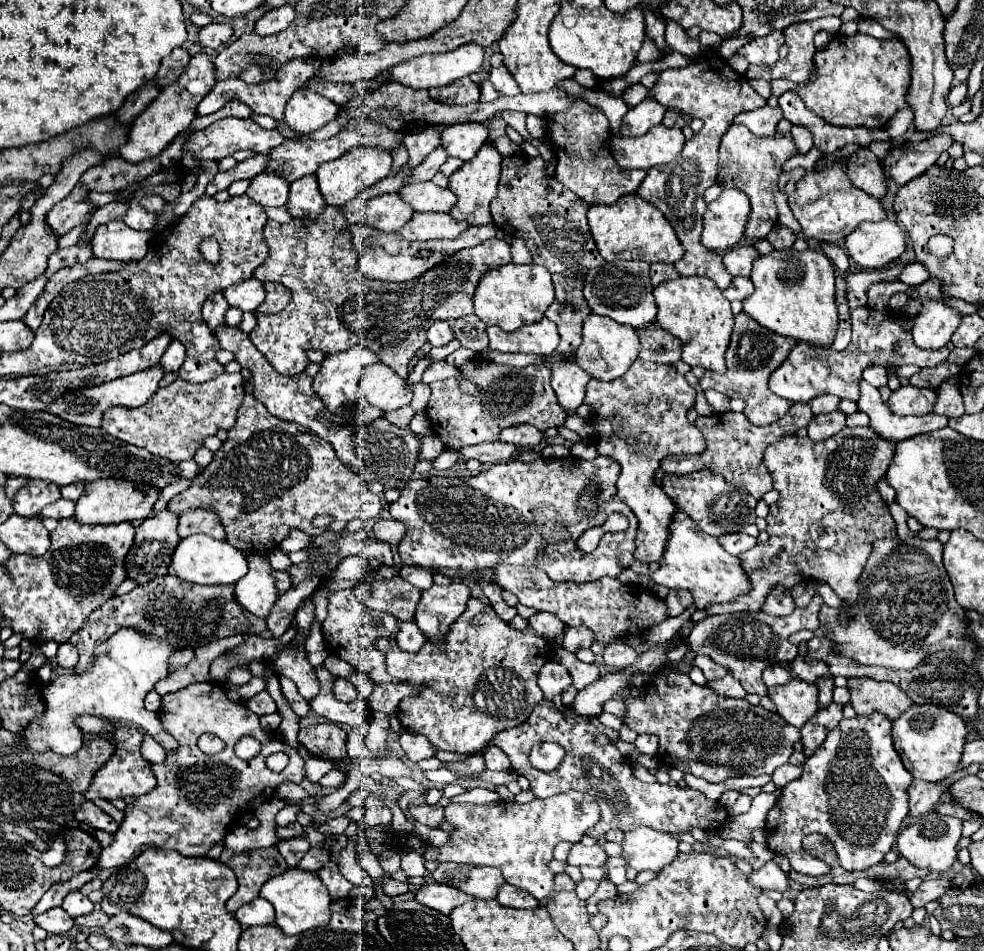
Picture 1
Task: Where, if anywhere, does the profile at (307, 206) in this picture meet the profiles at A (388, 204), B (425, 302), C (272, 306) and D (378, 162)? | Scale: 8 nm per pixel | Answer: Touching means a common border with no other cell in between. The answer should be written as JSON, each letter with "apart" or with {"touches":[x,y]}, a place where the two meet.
{"A":"apart","B":{"touches":[313,218]},"C":"apart","D":{"touches":[319,189]}}

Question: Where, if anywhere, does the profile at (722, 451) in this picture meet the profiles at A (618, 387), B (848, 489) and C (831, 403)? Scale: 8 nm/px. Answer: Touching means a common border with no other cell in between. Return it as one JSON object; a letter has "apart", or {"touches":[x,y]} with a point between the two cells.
{"A":{"touches":[688,453]},"B":{"touches":[763,454]},"C":{"touches":[811,408]}}

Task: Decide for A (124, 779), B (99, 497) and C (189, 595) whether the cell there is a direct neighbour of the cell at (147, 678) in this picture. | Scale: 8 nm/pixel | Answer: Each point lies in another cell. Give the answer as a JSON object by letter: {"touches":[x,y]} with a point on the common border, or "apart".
{"A":{"touches":[135,726]},"B":"apart","C":{"touches":[161,634]}}

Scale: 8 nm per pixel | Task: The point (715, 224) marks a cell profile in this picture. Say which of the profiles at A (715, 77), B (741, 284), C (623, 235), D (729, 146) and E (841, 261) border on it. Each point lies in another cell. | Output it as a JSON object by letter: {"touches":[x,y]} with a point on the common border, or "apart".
{"A":{"touches":[701,233]},"B":"apart","C":"apart","D":{"touches":[748,207]},"E":"apart"}

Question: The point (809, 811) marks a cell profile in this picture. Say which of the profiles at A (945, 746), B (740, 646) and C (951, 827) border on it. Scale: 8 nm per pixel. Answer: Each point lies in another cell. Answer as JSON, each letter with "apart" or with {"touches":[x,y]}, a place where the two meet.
{"A":{"touches":[898,753]},"B":"apart","C":{"touches":[897,835]}}

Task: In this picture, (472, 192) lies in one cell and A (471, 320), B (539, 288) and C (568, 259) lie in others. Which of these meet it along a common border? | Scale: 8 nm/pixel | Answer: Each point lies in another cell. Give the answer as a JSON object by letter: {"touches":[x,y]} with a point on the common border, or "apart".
{"A":"apart","B":"apart","C":{"touches":[496,192]}}

